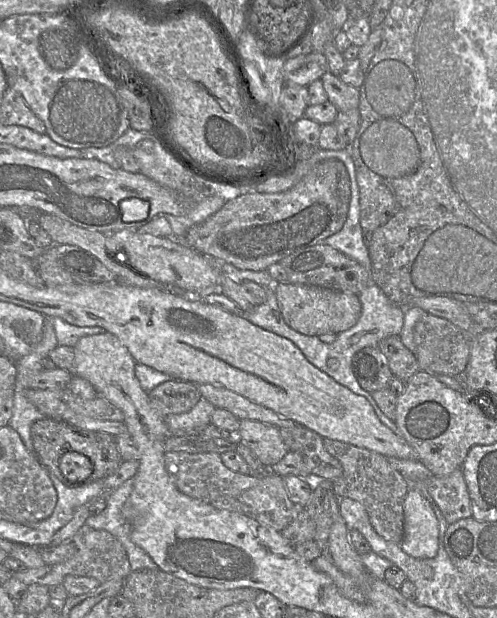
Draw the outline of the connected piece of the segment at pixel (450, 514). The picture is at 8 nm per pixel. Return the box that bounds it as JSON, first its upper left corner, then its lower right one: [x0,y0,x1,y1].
[426,468,472,524]

